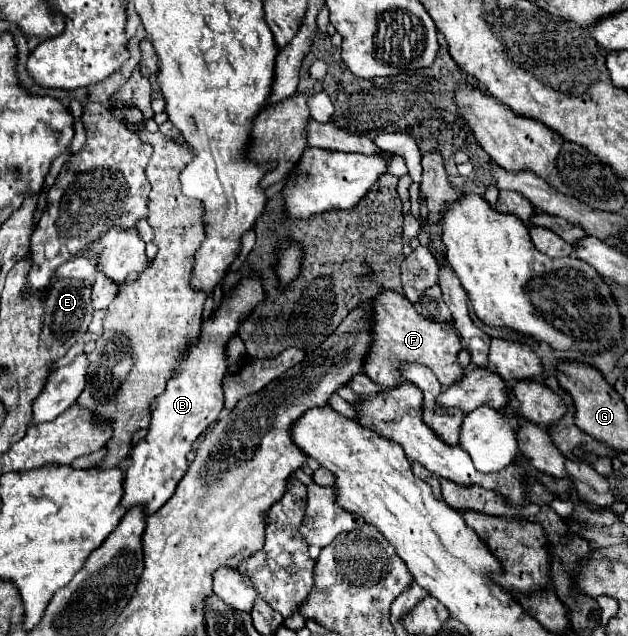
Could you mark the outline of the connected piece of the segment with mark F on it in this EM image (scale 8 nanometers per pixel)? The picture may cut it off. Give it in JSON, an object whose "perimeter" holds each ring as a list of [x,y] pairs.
{"perimeter":[[[385,290],[375,298],[373,318],[375,318],[373,346],[365,360],[365,374],[375,384],[383,388],[399,386],[403,382],[401,376],[403,362],[417,362],[431,368],[443,386],[451,386],[463,378],[463,368],[457,362],[457,354],[463,346],[451,324],[431,322],[423,318],[405,296],[399,296],[397,292],[391,290]]]}

